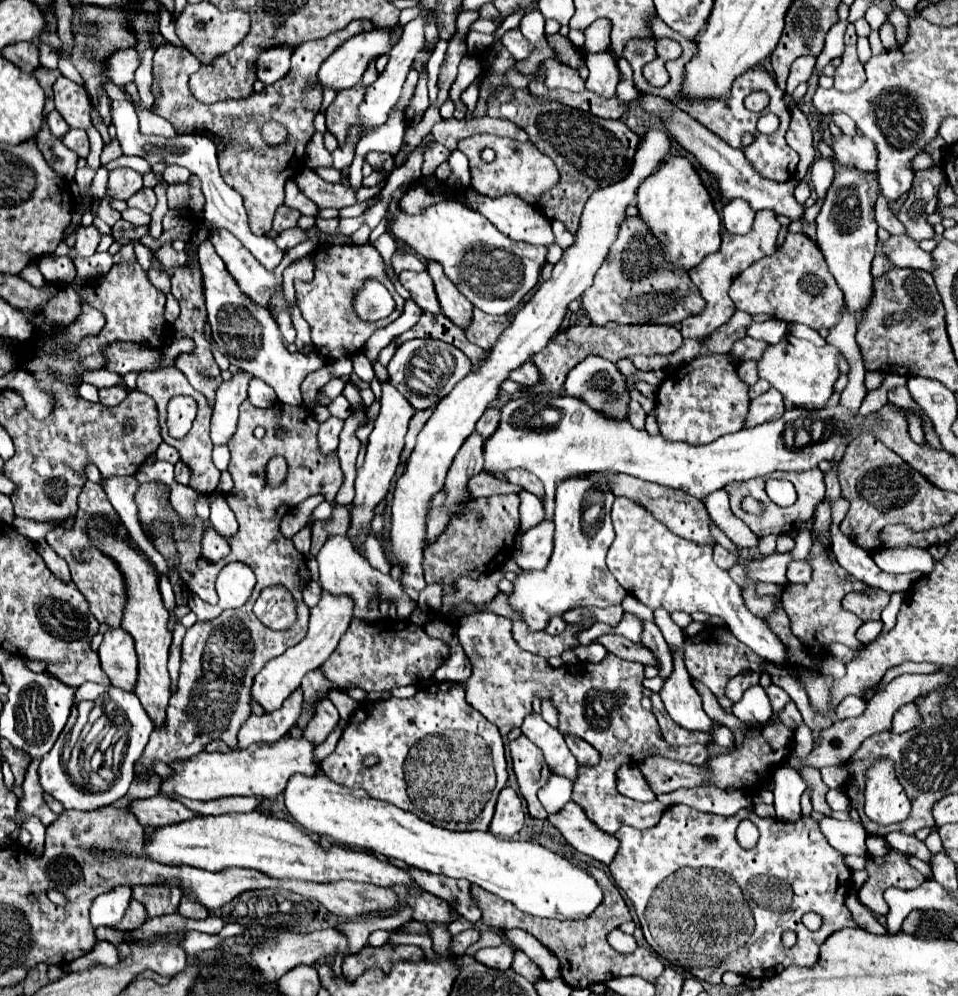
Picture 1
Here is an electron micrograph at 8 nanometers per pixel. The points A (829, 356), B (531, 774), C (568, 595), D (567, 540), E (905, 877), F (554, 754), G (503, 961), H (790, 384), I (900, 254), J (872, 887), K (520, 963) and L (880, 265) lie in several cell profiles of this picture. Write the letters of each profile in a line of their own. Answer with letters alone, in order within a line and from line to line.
A H
B
C D
E J
F
G
I
K
L

